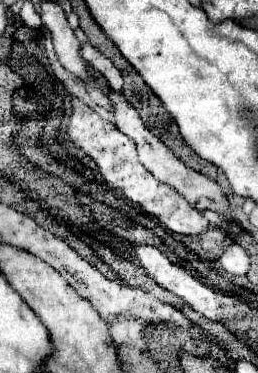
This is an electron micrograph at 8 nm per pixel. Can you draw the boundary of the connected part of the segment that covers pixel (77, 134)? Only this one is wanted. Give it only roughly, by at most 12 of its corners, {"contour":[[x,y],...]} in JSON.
{"contour":[[72,96],[66,138],[110,188],[172,232],[208,220],[138,160],[134,140]]}

